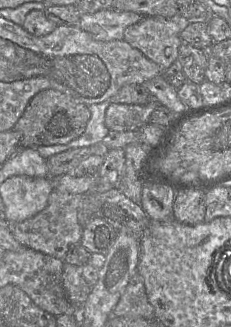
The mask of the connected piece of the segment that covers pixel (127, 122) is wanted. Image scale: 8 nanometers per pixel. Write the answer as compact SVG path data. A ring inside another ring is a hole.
M155 99L145 105L111 103L105 114L105 125L110 131L132 131L149 123L151 113L158 106Z

